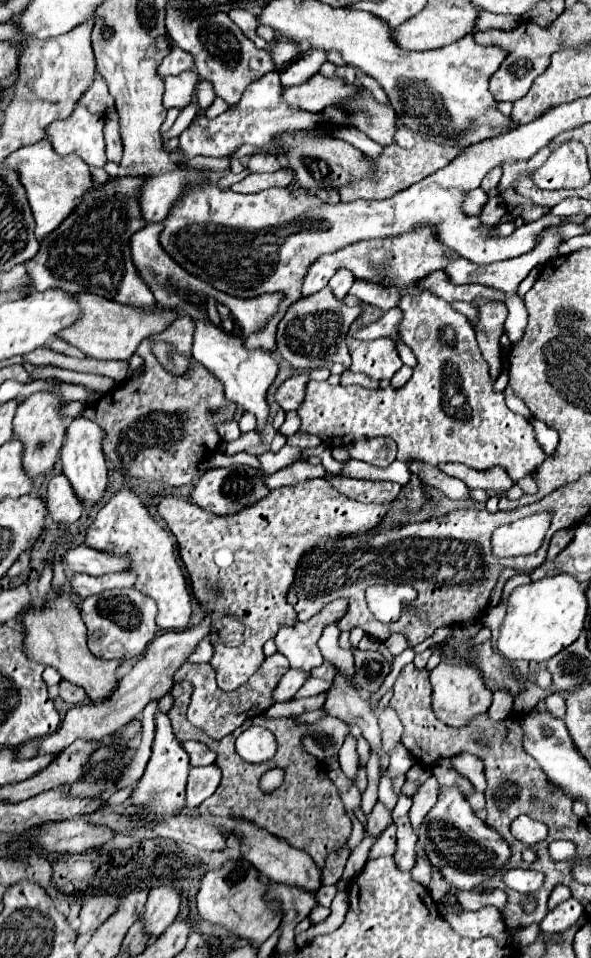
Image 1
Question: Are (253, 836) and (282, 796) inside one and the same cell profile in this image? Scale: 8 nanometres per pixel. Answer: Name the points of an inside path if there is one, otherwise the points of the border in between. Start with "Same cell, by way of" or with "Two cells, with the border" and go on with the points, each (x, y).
Two cells, with the border (235, 819), (253, 822), (256, 826), (267, 830), (279, 839), (284, 839), (290, 846), (307, 852), (314, 859), (318, 868), (322, 869)

